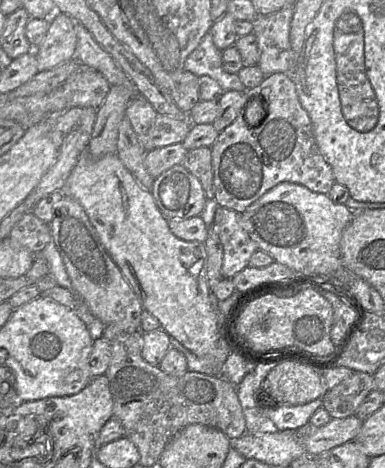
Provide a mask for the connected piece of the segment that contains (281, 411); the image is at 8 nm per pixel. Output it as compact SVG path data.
M323 396L304 405L282 405L268 407L268 400L264 414L277 426L279 431L296 430L304 425L310 425L312 415L322 407Z

